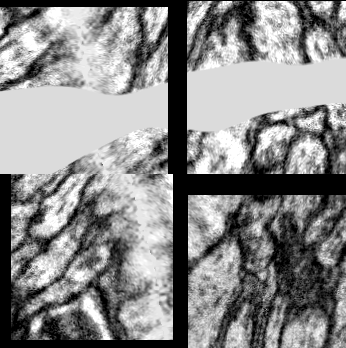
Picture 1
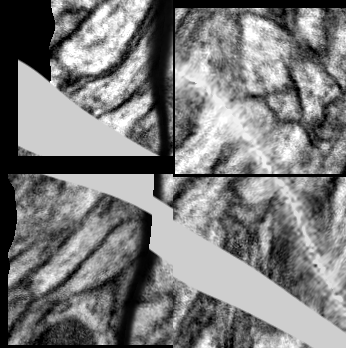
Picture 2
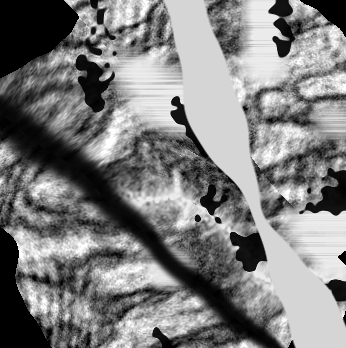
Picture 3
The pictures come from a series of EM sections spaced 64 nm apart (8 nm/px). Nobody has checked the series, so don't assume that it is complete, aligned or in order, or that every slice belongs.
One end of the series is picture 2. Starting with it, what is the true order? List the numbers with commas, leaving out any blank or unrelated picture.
2, 1, 3

